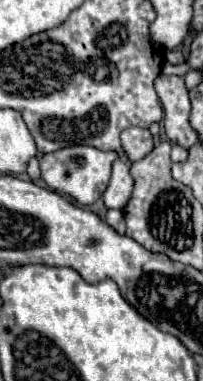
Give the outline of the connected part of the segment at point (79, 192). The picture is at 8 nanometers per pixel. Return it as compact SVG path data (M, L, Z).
M69 146L51 154L43 154L39 162L41 162L43 180L47 182L49 188L53 188L55 192L69 194L79 204L87 206L87 204L93 204L105 192L111 178L111 164L115 158L117 158L117 152L103 152L93 146Z

